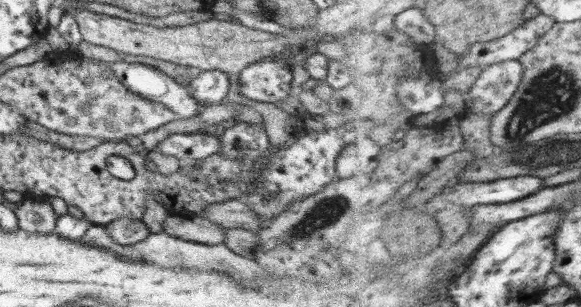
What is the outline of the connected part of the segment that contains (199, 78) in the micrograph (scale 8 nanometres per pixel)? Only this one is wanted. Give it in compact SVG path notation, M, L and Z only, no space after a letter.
M219 70L195 72L188 93L196 100L218 104L226 99L229 84L228 77Z

